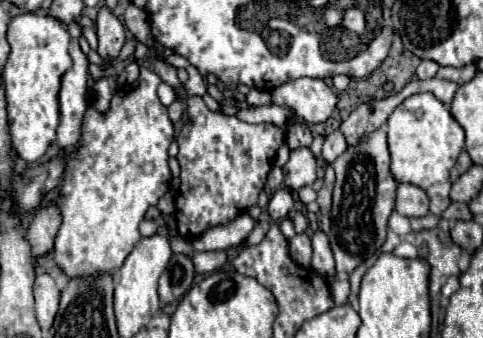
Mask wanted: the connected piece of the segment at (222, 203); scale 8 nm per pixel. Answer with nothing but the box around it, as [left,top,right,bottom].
[175,97,293,239]

